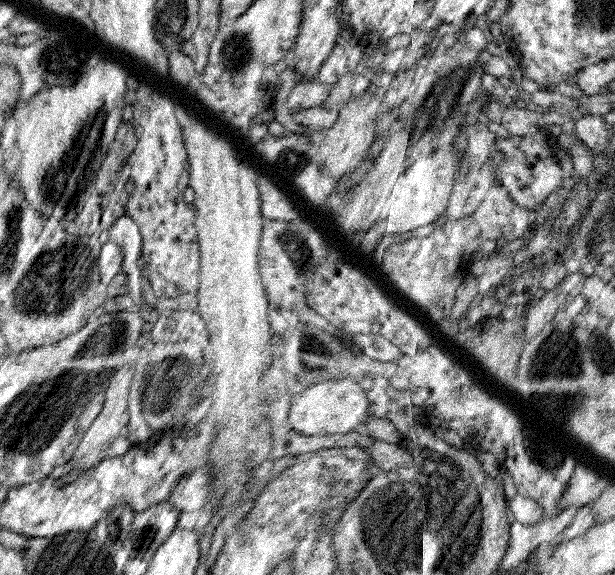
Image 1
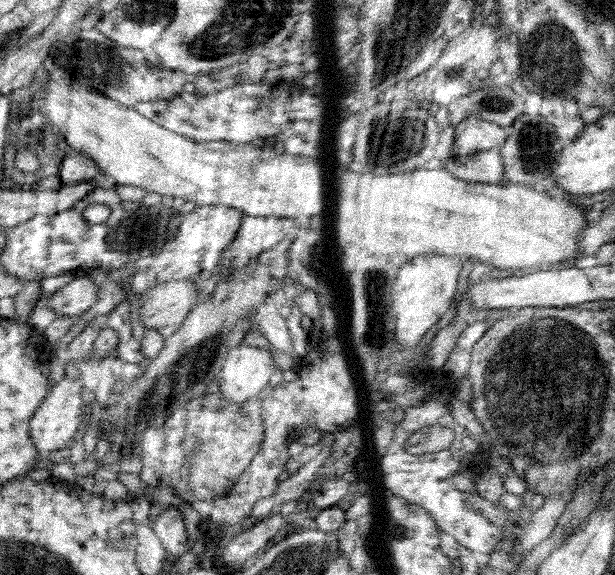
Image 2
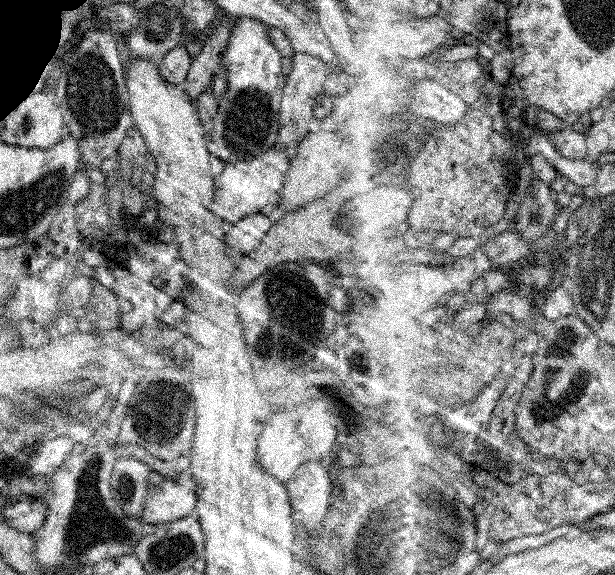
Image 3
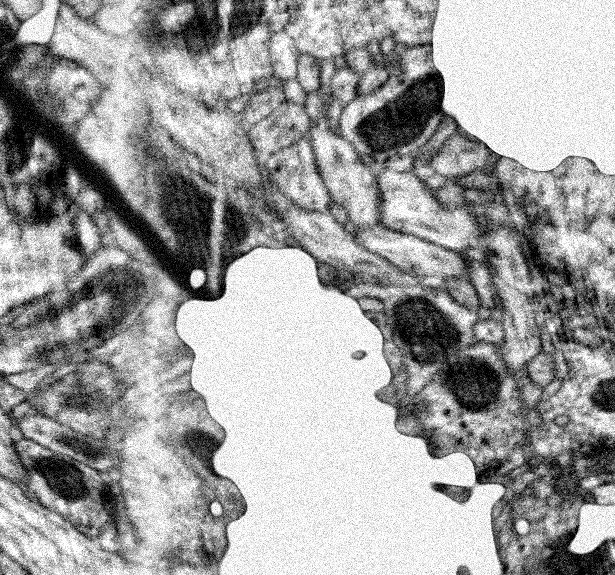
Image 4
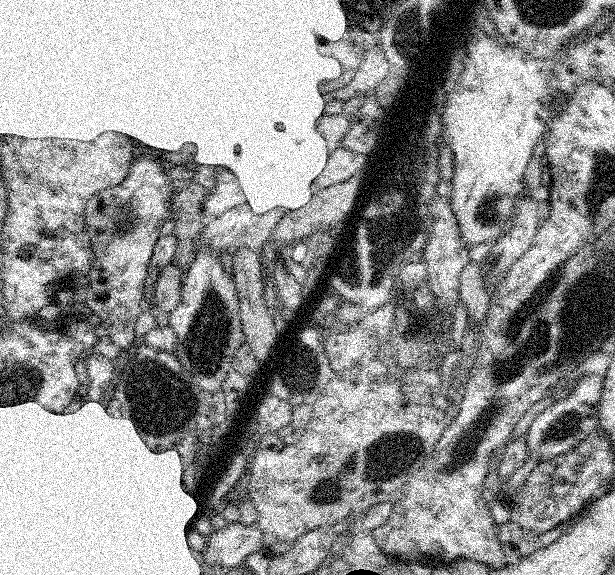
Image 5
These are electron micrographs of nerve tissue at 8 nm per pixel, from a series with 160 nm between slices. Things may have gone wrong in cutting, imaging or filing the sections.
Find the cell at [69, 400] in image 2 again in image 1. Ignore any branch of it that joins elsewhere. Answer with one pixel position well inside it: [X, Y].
[465, 0]

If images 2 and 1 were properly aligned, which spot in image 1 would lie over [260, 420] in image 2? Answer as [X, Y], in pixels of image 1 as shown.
[448, 226]

